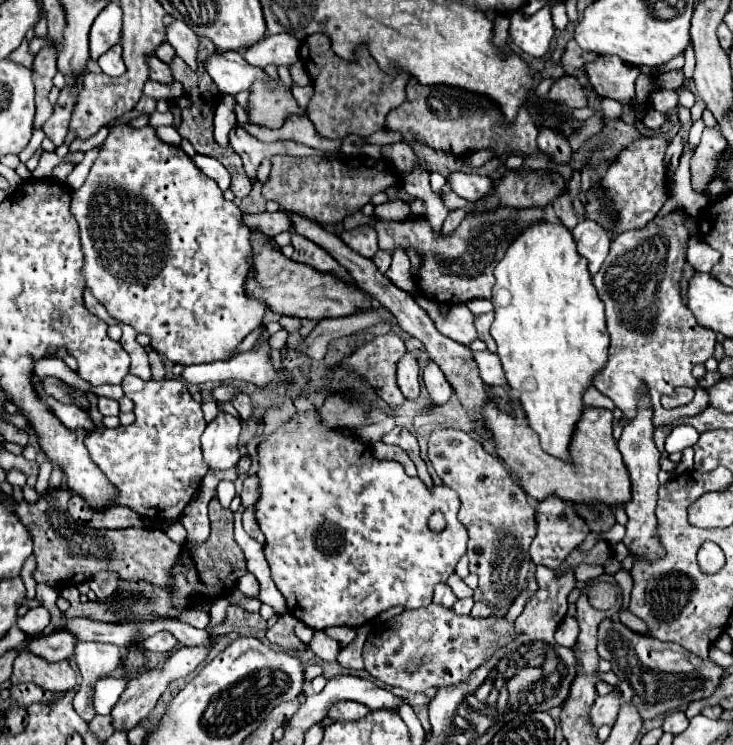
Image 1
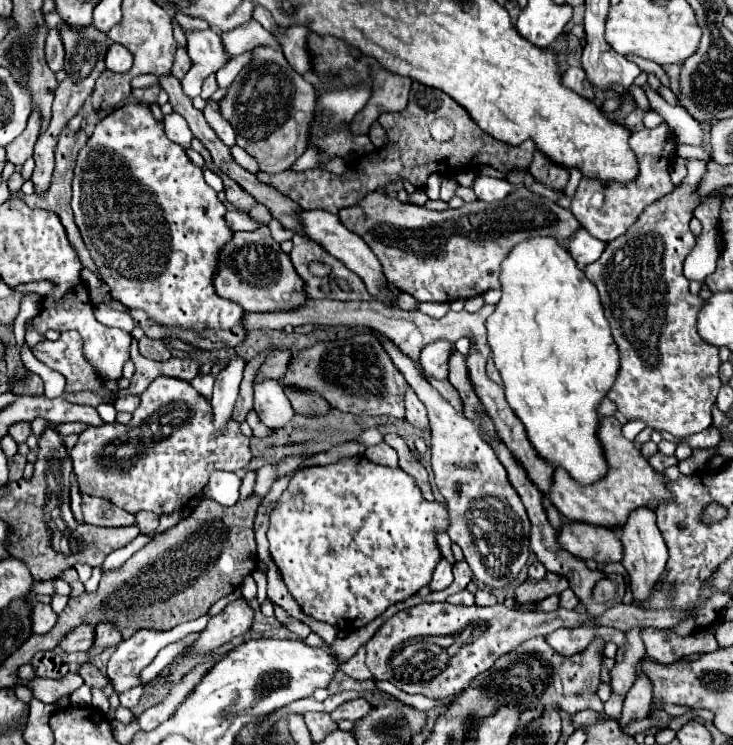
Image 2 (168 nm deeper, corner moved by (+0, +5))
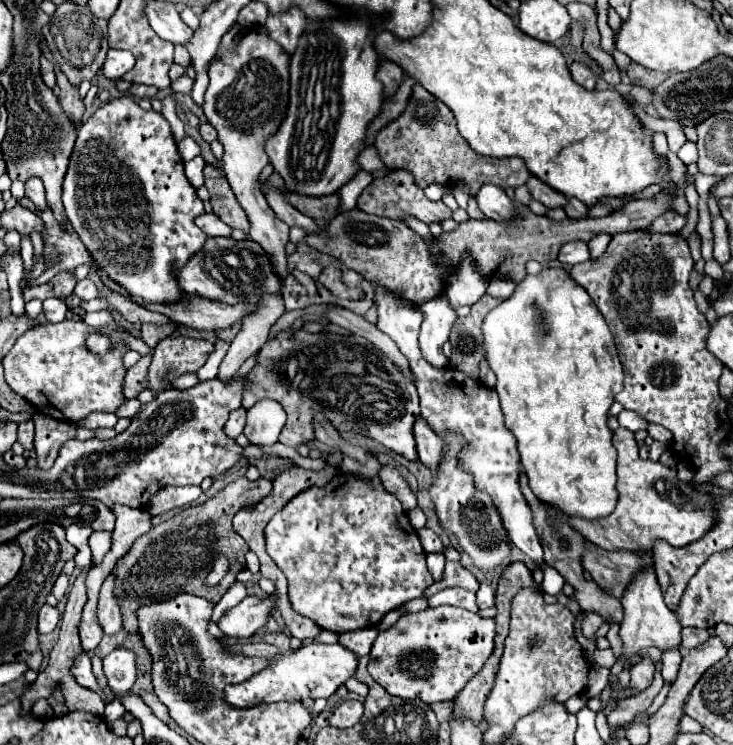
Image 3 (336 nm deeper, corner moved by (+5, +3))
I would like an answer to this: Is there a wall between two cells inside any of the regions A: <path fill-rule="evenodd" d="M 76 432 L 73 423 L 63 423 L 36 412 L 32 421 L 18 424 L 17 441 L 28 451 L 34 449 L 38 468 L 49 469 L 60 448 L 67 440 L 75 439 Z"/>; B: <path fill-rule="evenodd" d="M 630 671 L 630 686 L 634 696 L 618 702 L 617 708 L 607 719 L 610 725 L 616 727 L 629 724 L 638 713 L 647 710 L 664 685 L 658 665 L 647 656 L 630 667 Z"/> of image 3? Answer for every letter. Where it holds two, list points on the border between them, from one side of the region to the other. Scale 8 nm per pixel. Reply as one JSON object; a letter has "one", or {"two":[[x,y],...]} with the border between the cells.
{"A":{"two":[[33,421],[34,435],[34,448]]},"B":{"two":[[658,667],[654,671],[648,686],[634,695]]}}

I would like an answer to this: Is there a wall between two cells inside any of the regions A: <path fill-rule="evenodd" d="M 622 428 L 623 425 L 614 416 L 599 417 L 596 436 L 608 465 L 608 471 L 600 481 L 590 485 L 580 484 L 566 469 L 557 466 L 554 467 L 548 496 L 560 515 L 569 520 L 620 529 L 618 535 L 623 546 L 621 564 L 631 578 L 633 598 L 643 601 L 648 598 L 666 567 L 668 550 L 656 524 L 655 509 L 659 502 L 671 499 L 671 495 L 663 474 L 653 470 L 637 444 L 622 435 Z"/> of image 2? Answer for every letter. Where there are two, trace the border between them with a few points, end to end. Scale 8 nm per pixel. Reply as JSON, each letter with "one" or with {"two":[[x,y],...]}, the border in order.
{"A":{"two":[[654,509],[647,505],[641,505],[627,516],[620,528]]}}

